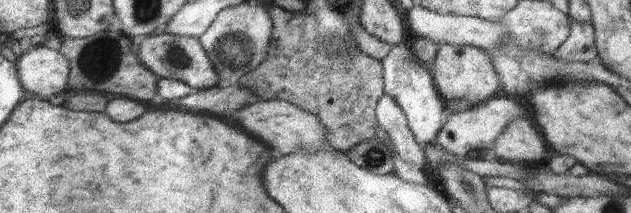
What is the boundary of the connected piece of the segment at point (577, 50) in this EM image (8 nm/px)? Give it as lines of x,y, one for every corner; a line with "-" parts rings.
570,18
568,39
553,54
565,62
588,63
599,55
591,24
580,24

